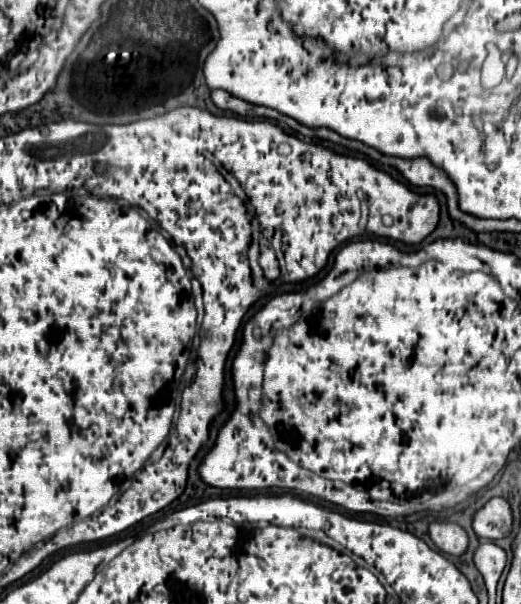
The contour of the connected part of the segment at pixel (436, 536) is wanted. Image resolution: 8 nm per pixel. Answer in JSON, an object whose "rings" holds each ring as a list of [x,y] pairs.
{"rings":[[[433,521],[429,525],[429,537],[441,551],[451,555],[461,555],[467,549],[467,533],[457,523]]]}

